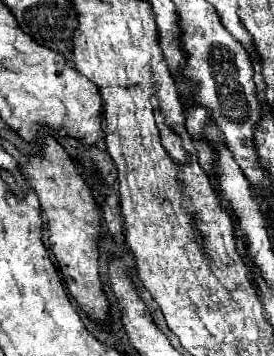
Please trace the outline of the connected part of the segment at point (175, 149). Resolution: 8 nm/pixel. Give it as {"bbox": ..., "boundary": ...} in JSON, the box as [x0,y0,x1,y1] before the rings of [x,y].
{"bbox":[155,107,187,163],"boundary":[[[155,107],[155,121],[157,121],[157,127],[159,127],[159,131],[161,131],[161,141],[163,141],[163,147],[167,149],[167,153],[177,161],[177,163],[187,163],[187,153],[185,153],[185,149],[181,147],[181,139],[179,139],[179,135],[175,133],[175,131],[171,131],[169,127],[165,127],[165,123],[163,123],[163,115],[159,113],[159,109]]]}

